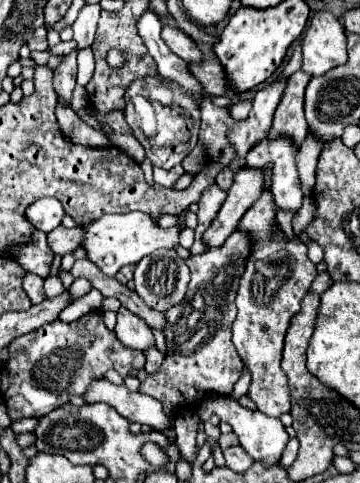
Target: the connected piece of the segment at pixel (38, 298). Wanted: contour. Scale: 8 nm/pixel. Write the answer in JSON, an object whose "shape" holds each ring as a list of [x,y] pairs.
{"shape":[[[27,274],[25,280],[23,280],[23,288],[31,300],[31,304],[39,304],[43,302],[45,298],[45,292],[43,292],[43,278],[39,278],[37,274]]]}

